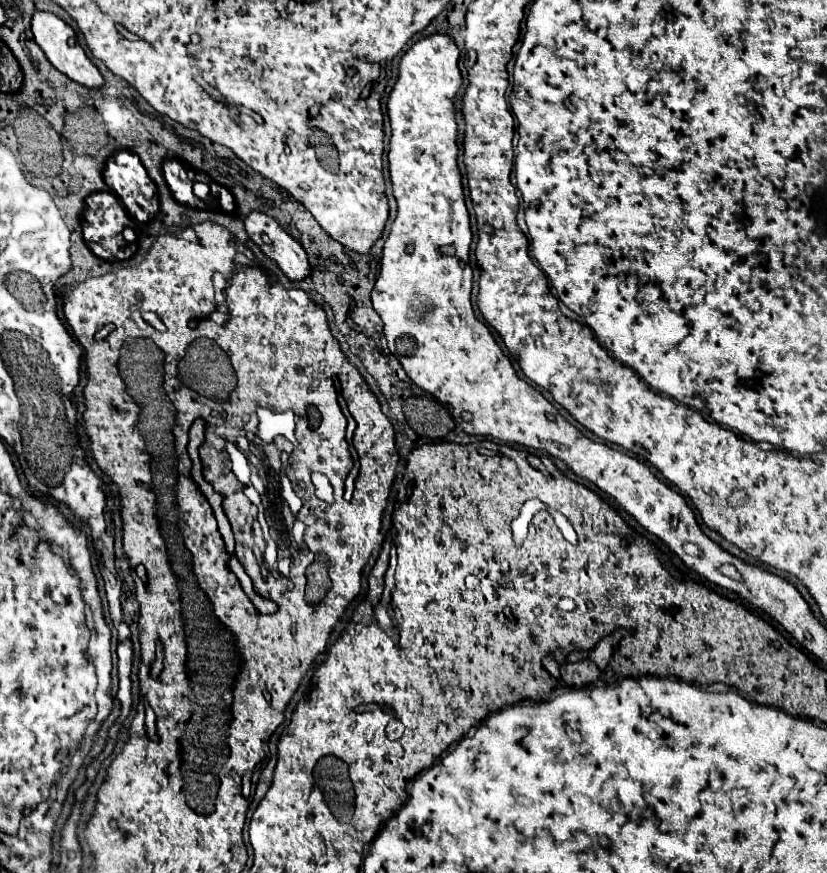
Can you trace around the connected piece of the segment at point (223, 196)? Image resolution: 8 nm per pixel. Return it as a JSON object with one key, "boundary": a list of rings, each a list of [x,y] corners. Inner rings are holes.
{"boundary":[[[223,186],[219,188],[219,194],[215,194],[215,198],[217,198],[223,212],[235,212],[235,200],[233,200],[231,192],[227,192]]]}

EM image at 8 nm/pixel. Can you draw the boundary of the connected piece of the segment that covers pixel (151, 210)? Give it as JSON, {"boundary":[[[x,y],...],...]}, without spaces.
{"boundary":[[[119,150],[105,164],[105,182],[123,202],[127,212],[141,224],[149,224],[159,214],[159,194],[141,160],[127,150]]]}

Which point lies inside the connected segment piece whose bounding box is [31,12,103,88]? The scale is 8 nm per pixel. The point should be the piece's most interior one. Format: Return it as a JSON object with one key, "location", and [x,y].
{"location":[58,41]}

